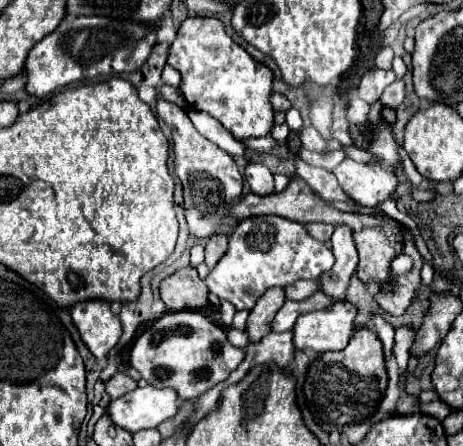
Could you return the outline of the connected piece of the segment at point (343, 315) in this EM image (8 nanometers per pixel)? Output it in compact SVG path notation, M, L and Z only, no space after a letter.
M350 302L298 316L292 328L296 350L314 350L320 354L346 348L354 330L354 316L356 308Z

